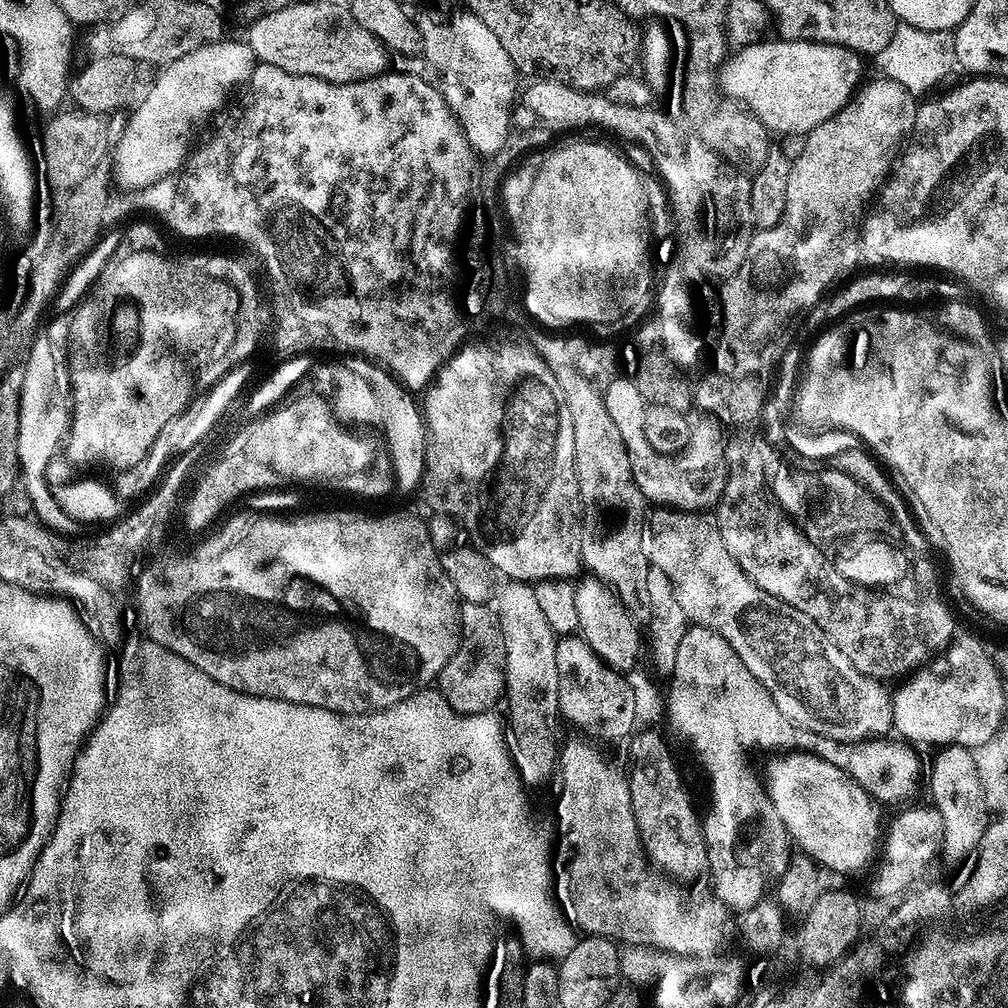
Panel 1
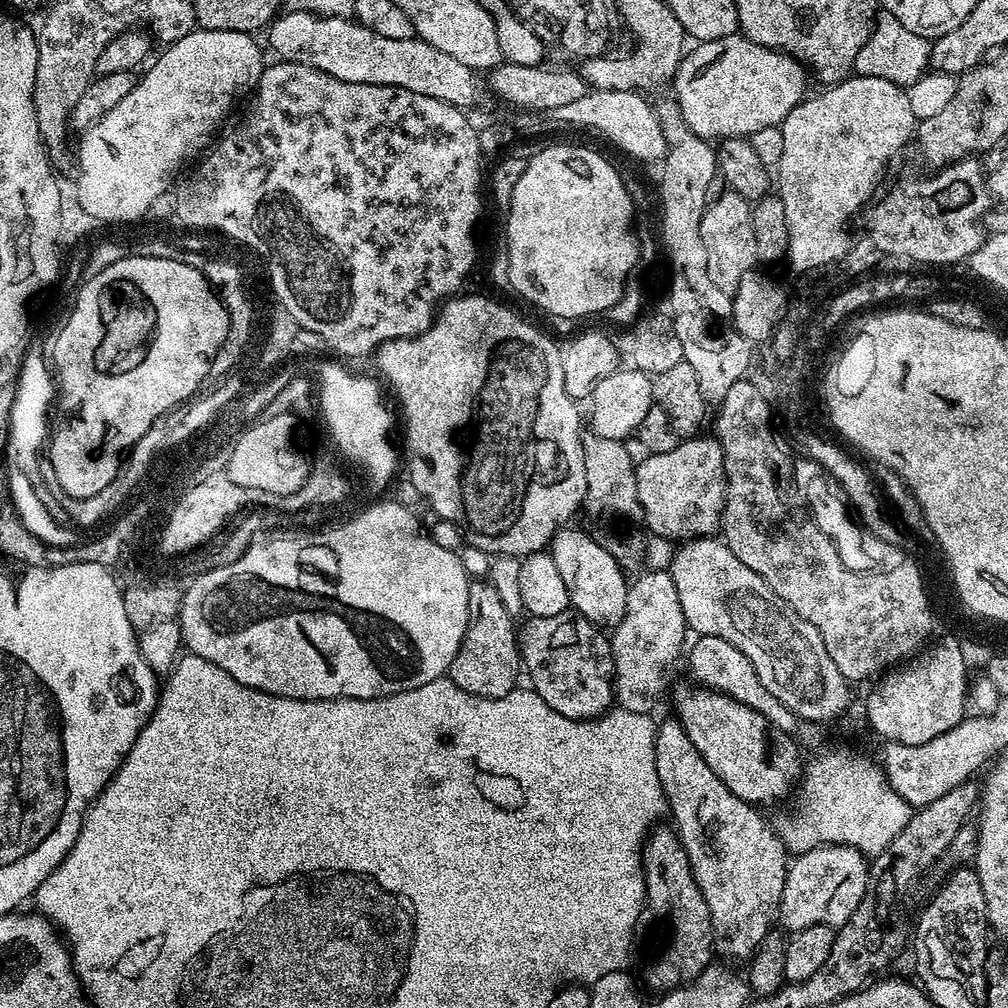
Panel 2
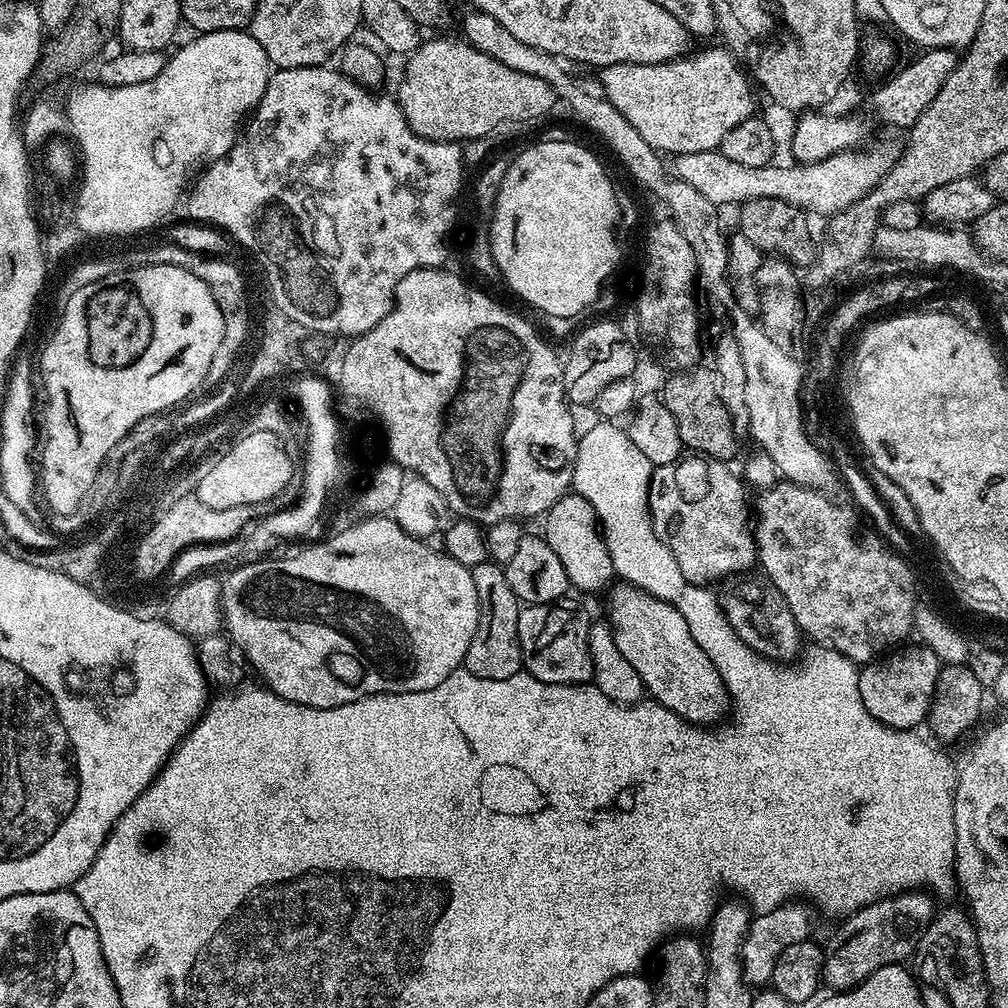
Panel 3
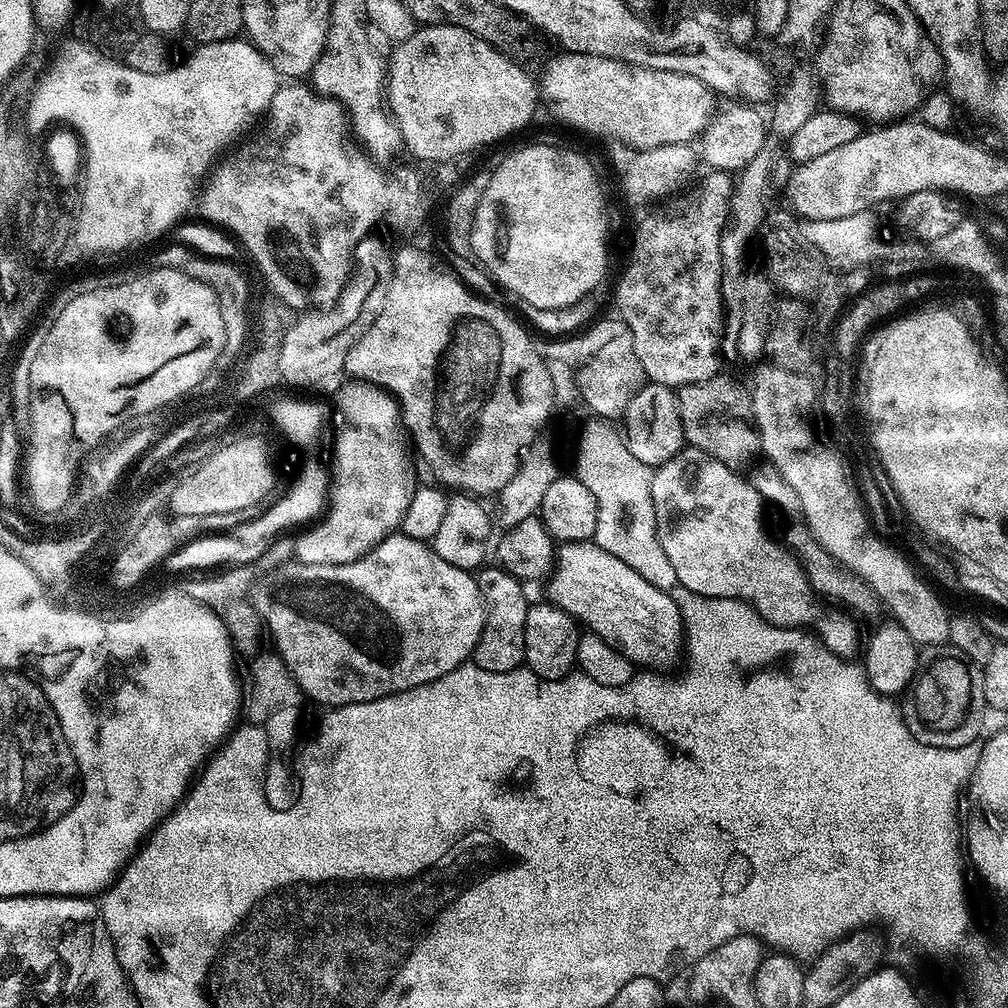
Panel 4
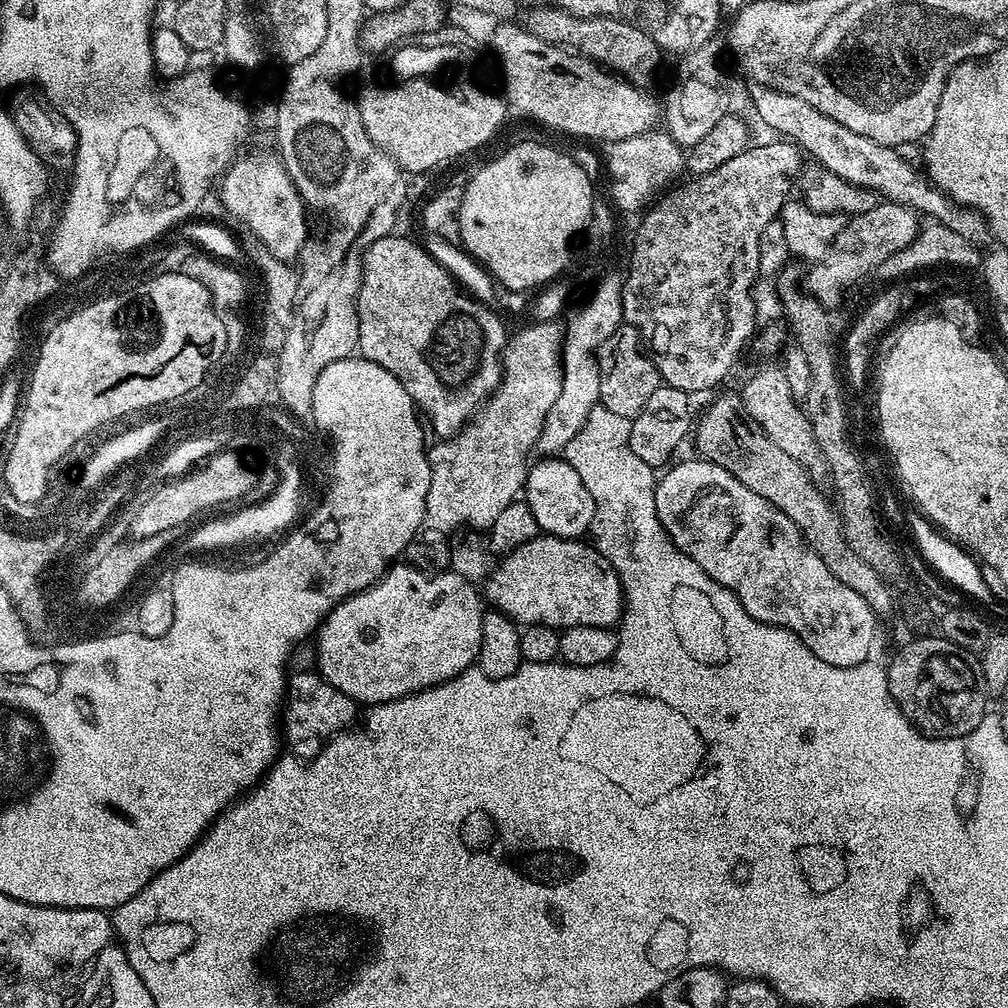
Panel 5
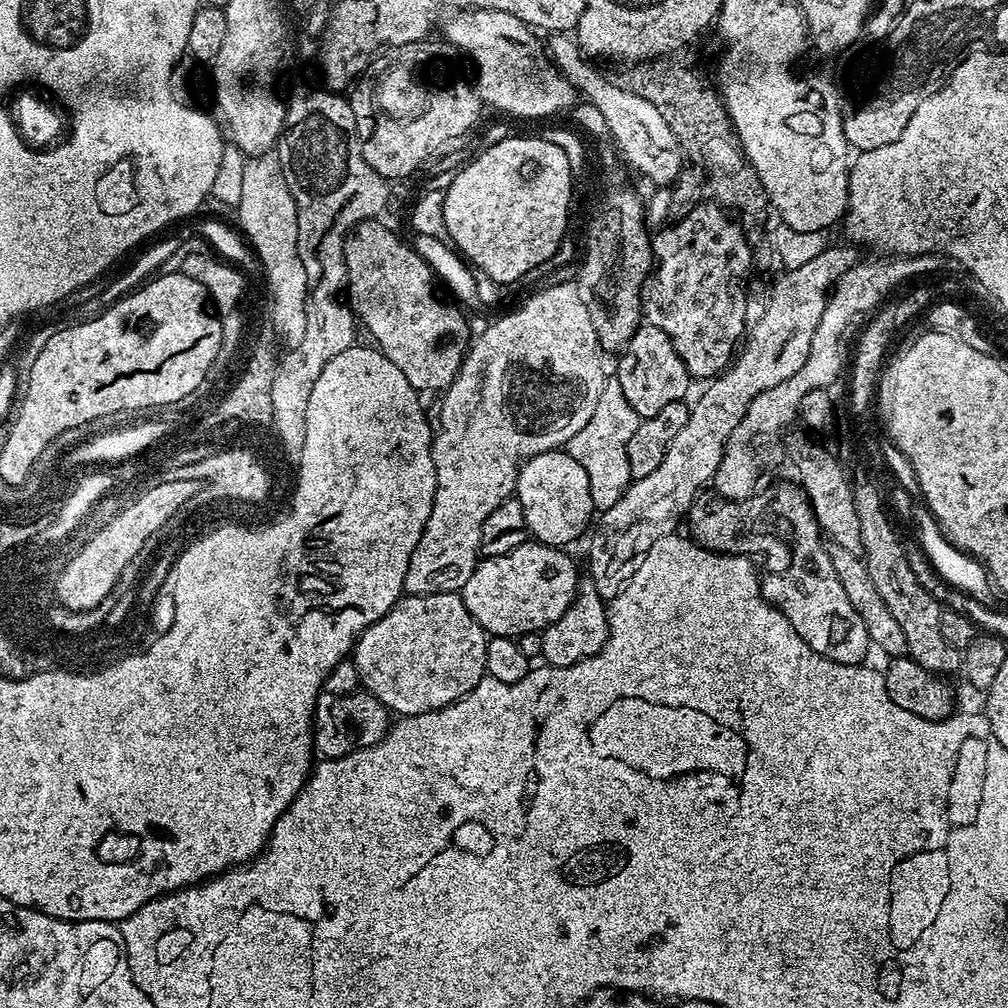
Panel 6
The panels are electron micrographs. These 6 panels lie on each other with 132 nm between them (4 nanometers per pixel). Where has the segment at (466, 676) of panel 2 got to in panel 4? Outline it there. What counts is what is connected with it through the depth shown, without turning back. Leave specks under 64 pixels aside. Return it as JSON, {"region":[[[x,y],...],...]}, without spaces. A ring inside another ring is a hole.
{"region":[[[499,566],[488,567],[481,567],[478,572],[480,593],[484,599],[484,629],[478,638],[474,662],[482,670],[505,672],[524,664],[524,631],[530,597],[524,593],[525,585],[515,576]]]}

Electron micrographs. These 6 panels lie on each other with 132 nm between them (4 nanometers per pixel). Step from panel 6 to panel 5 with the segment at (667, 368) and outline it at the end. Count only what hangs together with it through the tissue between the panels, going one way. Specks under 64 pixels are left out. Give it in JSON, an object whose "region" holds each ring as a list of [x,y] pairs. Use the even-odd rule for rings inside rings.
{"region":[[[623,323],[612,337],[601,346],[597,362],[601,372],[601,407],[626,417],[629,420],[641,413],[647,399],[654,390],[661,387],[660,372],[655,361],[644,354],[644,344],[640,332],[632,324]]]}

